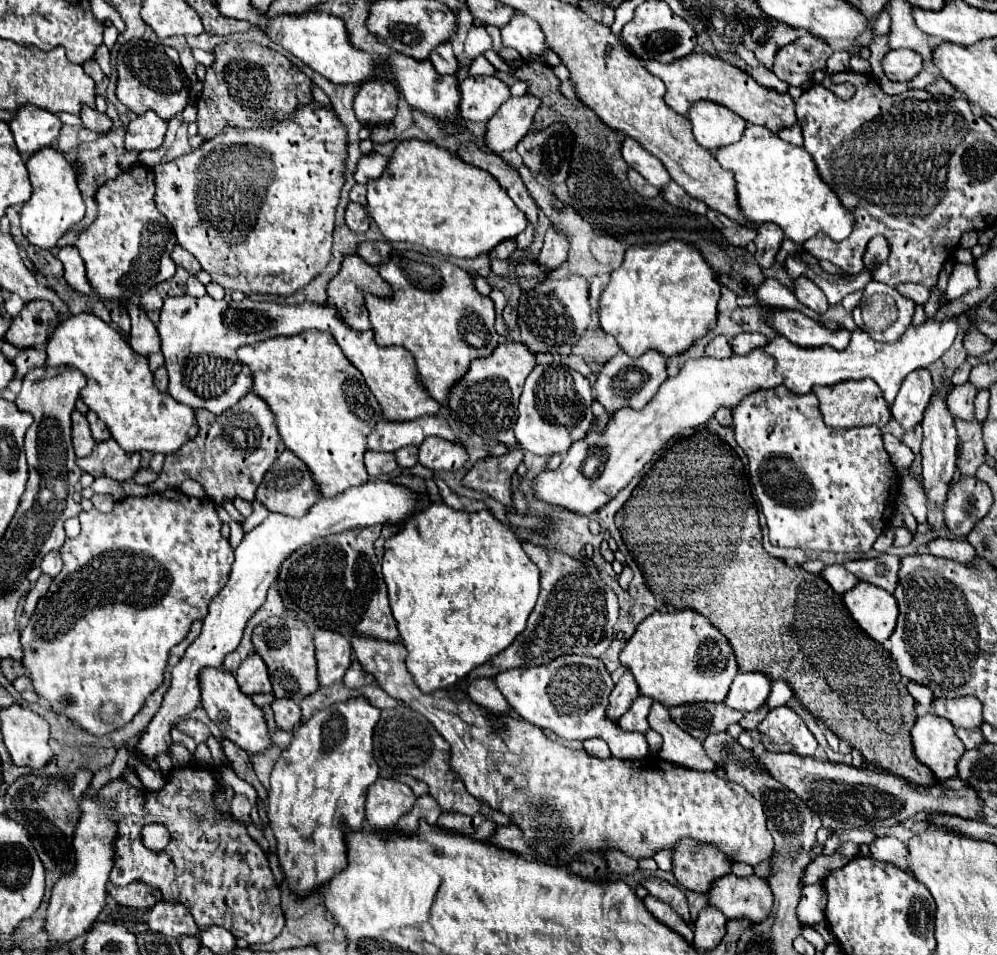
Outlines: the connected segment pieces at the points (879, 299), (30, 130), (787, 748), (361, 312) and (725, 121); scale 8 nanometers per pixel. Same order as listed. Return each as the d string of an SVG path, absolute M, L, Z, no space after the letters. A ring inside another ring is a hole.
M869 282L861 304L853 310L853 318L857 328L867 332L873 340L891 344L897 342L909 328L913 310L913 300L903 298L895 288L881 282Z
M31 104L17 108L15 116L9 120L13 140L23 158L29 158L33 150L55 144L59 126L61 120L55 114Z
M773 708L757 726L761 744L769 752L789 752L799 756L815 756L817 740L803 720L789 708Z
M357 254L343 256L337 276L333 276L327 286L327 306L333 306L337 310L337 314L341 316L341 320L351 330L369 330L371 324L367 318L365 302L363 302L363 296L369 292L377 294L377 296L391 296L391 288L387 288L387 282L383 282L383 278L379 276L379 272L373 266L363 262L363 258L359 258Z
M711 100L693 102L687 118L693 126L695 140L709 152L737 142L747 126L747 122L735 116L735 112Z

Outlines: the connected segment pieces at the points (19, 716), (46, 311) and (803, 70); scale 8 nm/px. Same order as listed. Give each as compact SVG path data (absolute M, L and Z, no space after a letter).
M13 704L11 708L1 710L1 732L13 764L43 772L53 760L49 724L39 714Z
M35 300L23 306L23 310L11 320L11 328L5 340L17 348L33 348L47 342L51 330L59 322L59 314L49 302Z
M805 34L777 52L773 74L789 86L801 86L815 70L825 68L825 62L831 54L833 50L823 40Z

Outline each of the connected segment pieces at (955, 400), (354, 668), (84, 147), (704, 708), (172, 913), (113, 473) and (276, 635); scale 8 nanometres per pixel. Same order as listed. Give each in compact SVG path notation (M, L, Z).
M963 384L963 386L953 386L949 396L947 396L947 408L951 410L953 418L961 418L965 422L975 420L975 408L973 408L973 398L977 394L977 388L973 384Z
M357 660L351 662L349 670L347 670L345 676L343 676L343 682L345 682L345 686L349 686L349 688L361 688L361 686L367 686L367 684L371 684L373 680L375 680L375 678L373 678L369 672L365 672L365 670L359 666Z
M119 128L117 132L111 132L111 134L105 134L103 138L97 138L95 142L79 142L77 150L75 150L75 166L77 166L77 180L79 180L79 190L83 194L83 200L87 204L87 214L85 218L79 222L77 228L87 228L95 216L97 216L97 200L95 200L95 194L97 194L97 188L107 182L107 180L113 180L117 178L119 174L131 170L133 166L139 166L141 164L141 158L139 158L139 152L129 152L123 148L123 128Z
M711 702L675 706L669 708L669 714L679 728L683 728L697 740L703 740L709 734L725 732L729 724L739 722L743 718L743 712L731 710L725 704L711 704Z
M161 900L153 910L149 910L149 928L167 938L177 938L183 934L193 934L199 938L199 928L183 904L173 904Z
M113 438L107 442L99 442L87 458L79 458L77 466L83 472L93 474L95 478L107 476L111 480L123 482L133 478L139 470L139 452L125 452Z
M287 614L279 618L269 618L253 630L251 640L253 640L255 652L263 658L269 670L275 698L291 698L299 702L301 698L313 694L319 688L317 670L315 670L313 634L303 622L299 622L299 618L293 618Z

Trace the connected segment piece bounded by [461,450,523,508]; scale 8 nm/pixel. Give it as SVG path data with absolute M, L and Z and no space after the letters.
M509 450L503 456L487 456L483 460L477 460L461 480L461 486L485 492L503 506L511 508L511 478L521 462L521 450Z

